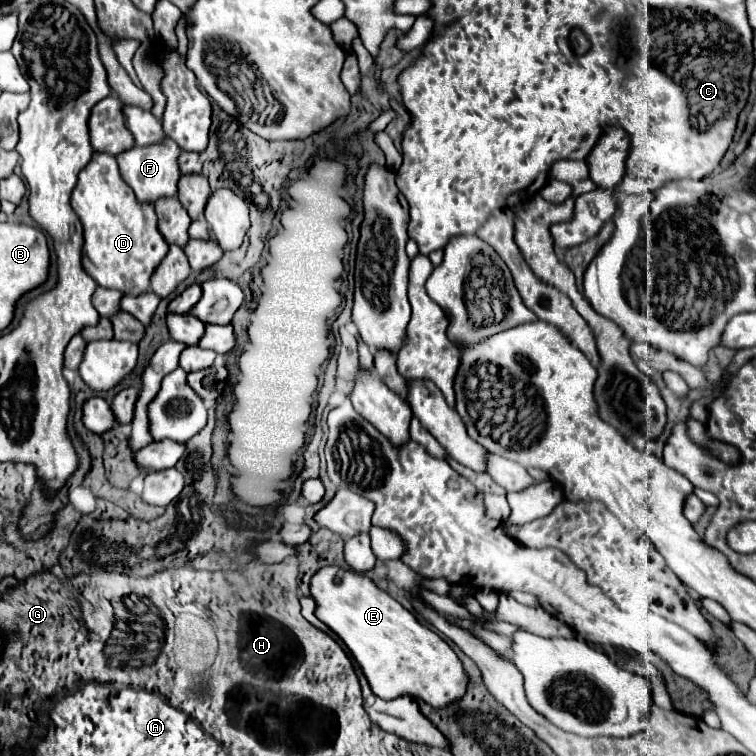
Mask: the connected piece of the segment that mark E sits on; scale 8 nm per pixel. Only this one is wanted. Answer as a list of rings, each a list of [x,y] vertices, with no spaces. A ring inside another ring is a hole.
[[[326,566],[312,576],[312,596],[318,602],[318,618],[326,622],[346,644],[346,648],[354,654],[360,664],[372,692],[382,700],[394,700],[398,696],[410,696],[424,700],[432,708],[440,710],[464,698],[468,686],[468,674],[456,656],[456,652],[430,628],[418,622],[416,614],[406,610],[398,600],[394,600],[388,592],[380,590],[366,574],[342,570],[338,566]]]

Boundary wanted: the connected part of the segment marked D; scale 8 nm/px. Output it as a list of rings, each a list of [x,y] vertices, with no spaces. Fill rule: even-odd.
[[[96,152],[92,156],[92,162],[80,172],[78,186],[72,194],[72,208],[78,214],[82,226],[84,226],[84,248],[82,248],[82,264],[86,272],[104,288],[120,290],[122,294],[138,296],[142,292],[148,292],[150,288],[150,276],[160,266],[162,258],[168,252],[168,244],[162,238],[162,234],[156,228],[156,214],[154,206],[140,204],[134,194],[130,194],[130,186],[122,182],[122,176],[118,174],[118,164],[114,162],[114,156]]]

